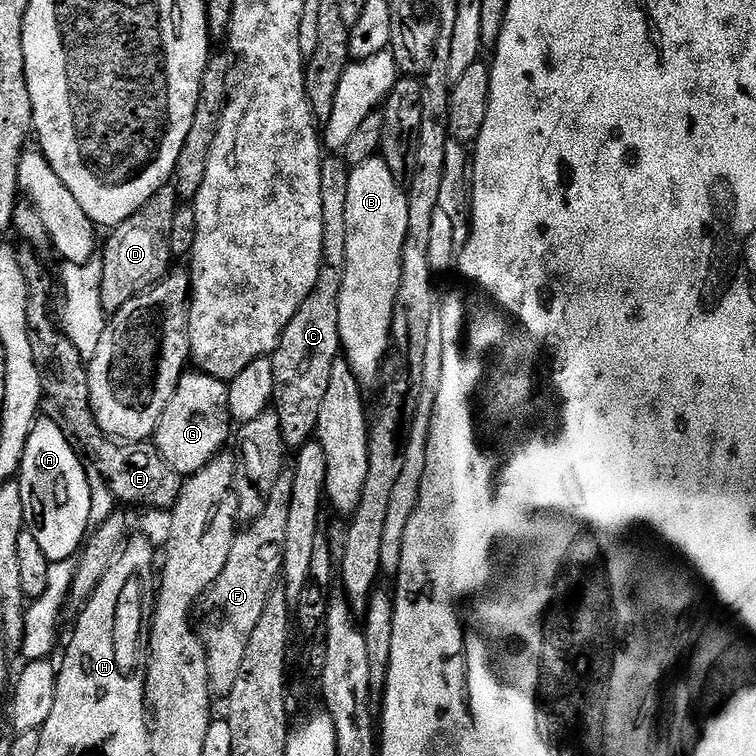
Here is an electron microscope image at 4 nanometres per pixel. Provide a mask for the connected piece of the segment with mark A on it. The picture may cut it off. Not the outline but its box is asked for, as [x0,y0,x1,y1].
[18,419,92,562]

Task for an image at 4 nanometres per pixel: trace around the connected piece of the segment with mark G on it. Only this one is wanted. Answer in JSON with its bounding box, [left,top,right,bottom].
[154,370,230,477]

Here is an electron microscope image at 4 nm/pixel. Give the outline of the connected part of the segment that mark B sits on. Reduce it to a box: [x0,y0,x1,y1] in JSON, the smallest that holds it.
[336,154,408,377]

